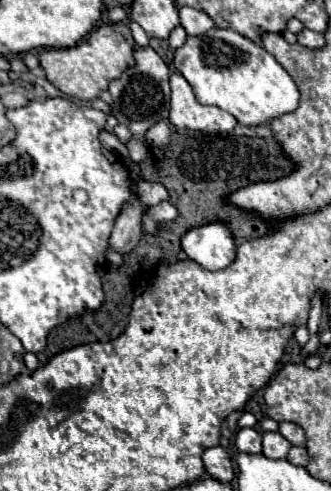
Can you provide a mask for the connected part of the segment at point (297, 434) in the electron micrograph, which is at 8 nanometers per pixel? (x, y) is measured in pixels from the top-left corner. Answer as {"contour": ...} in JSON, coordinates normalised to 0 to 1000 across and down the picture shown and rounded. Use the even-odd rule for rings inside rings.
{"contour":[[[870,857],[846,862],[846,882],[852,882],[882,906],[900,906],[900,910],[918,910],[918,906],[924,906],[924,886],[918,886],[918,878],[912,878],[894,862],[870,862]]]}

